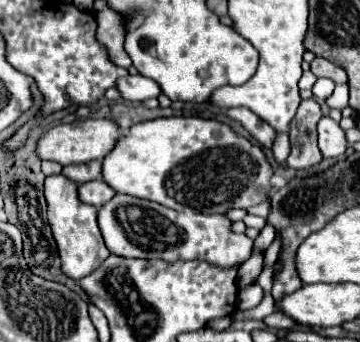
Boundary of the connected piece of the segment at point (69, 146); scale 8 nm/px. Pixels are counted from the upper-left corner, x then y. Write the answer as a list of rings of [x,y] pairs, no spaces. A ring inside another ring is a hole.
[[[85,119],[85,121],[73,121],[67,125],[55,125],[45,135],[39,137],[35,153],[41,161],[57,161],[61,165],[71,163],[89,163],[93,159],[103,159],[111,149],[113,143],[119,137],[119,127],[109,119]]]

